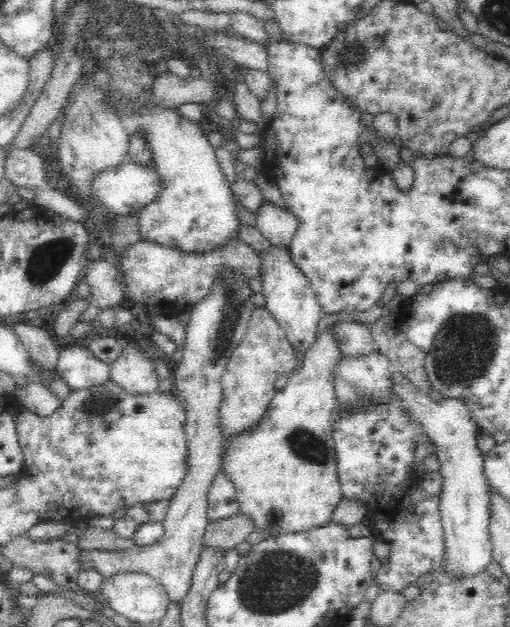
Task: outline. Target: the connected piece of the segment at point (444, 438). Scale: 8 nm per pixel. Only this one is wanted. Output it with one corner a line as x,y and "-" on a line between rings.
395,368
392,371
392,391
395,395
398,395
403,401
406,401
409,404
409,413
411,413
412,417
415,417
416,421
423,423
424,425
424,435
430,436
431,443
434,443
437,450
438,459
442,462
440,472
443,475
443,486
441,489
440,496
440,511
441,511
441,524
443,525
443,538
445,541
445,555
443,557
443,567
444,574
446,576
450,576
450,578
469,578
470,576
478,575
480,572
483,572
488,565
492,562
492,542
490,539
490,534
488,533
488,523
490,521
490,516
488,515
488,483
487,477
484,473
483,461
482,461
482,453
478,450
478,445
476,444
477,439
477,425
474,420
472,420
472,414
464,408
464,404
462,404
462,400
452,400
448,398
442,398
440,403
434,403
434,401
430,400
428,394
421,393
418,389
416,389
410,380
407,379
403,373
396,370

